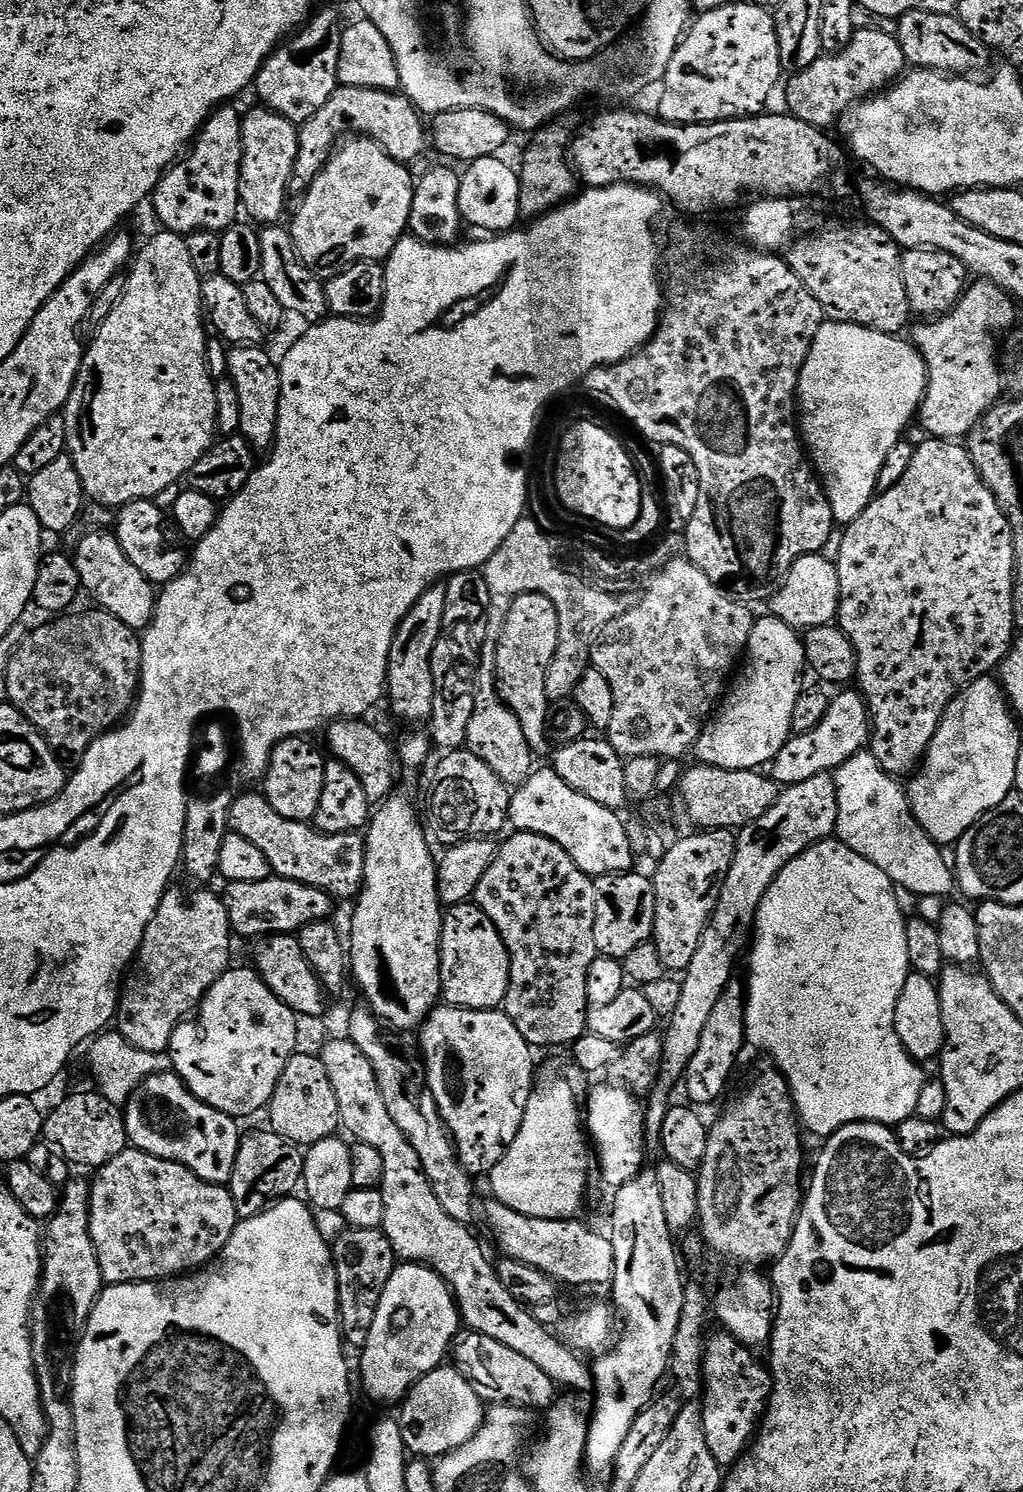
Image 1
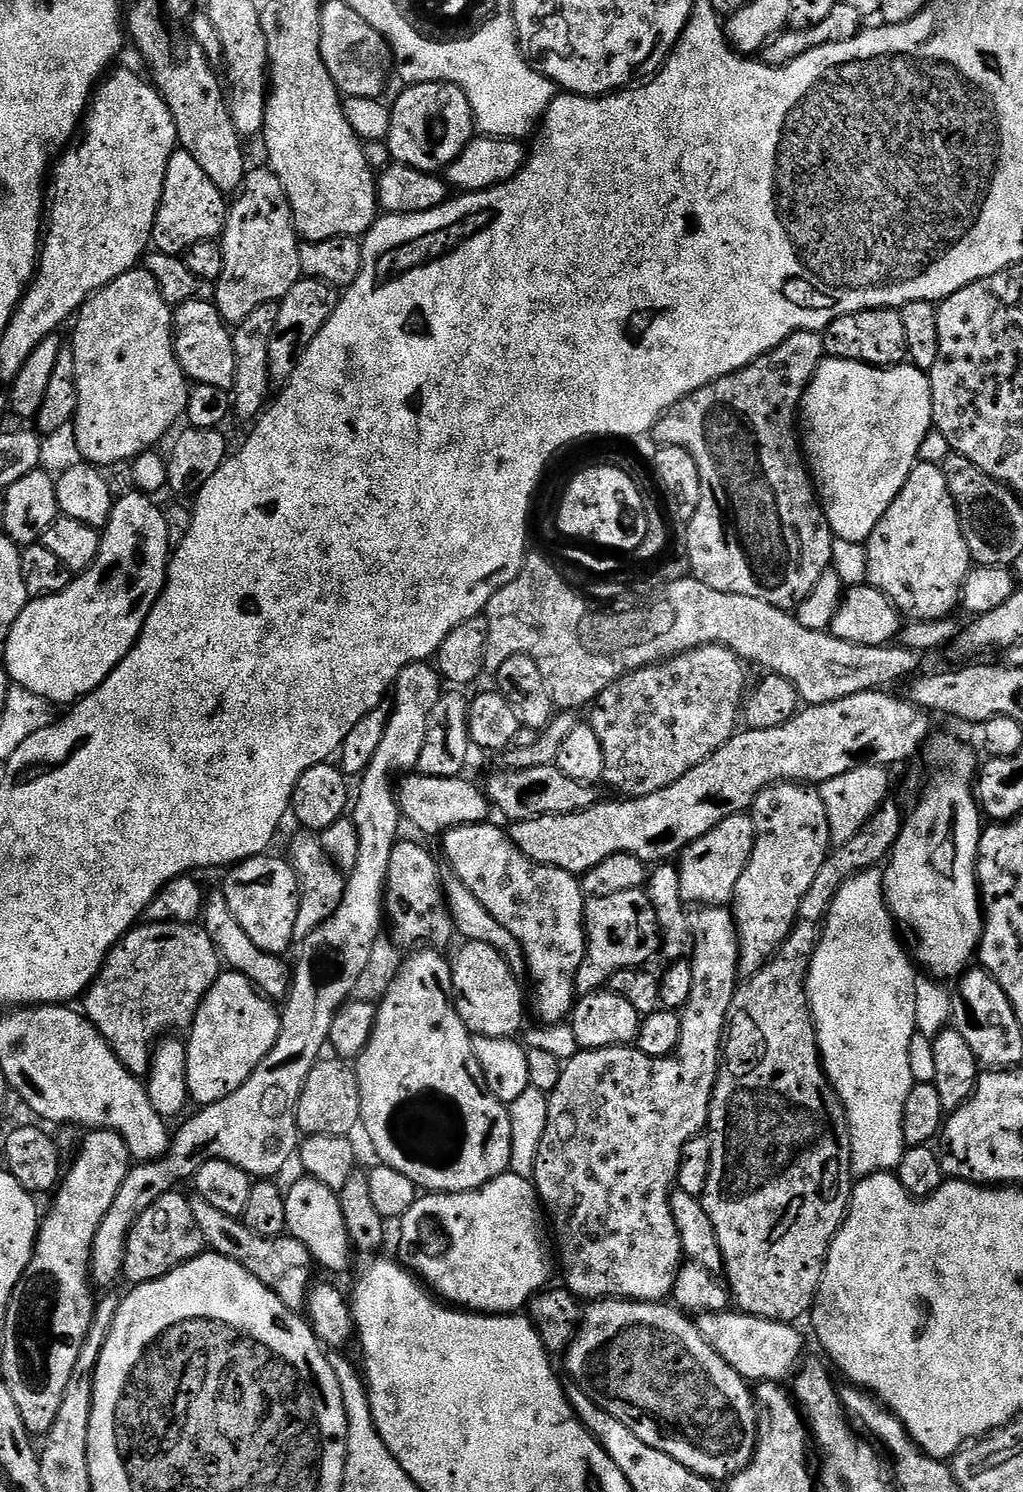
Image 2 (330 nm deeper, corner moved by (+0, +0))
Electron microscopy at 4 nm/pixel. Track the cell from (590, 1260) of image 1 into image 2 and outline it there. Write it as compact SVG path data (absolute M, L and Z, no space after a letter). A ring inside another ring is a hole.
M729 1310L726 1312L703 1313L695 1321L695 1325L702 1334L702 1338L706 1338L708 1345L738 1375L749 1382L762 1380L787 1381L797 1371L798 1361L805 1355L805 1353L803 1354L804 1340L800 1337L799 1330L796 1329L799 1327L792 1324L758 1318L739 1310Z

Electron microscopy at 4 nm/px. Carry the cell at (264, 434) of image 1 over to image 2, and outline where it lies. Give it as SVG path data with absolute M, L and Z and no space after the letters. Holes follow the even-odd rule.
M211 299L187 300L184 304L177 304L172 317L172 345L176 351L178 362L182 366L185 376L192 384L205 383L224 389L231 389L234 382L234 342L229 325L225 324L220 311Z

